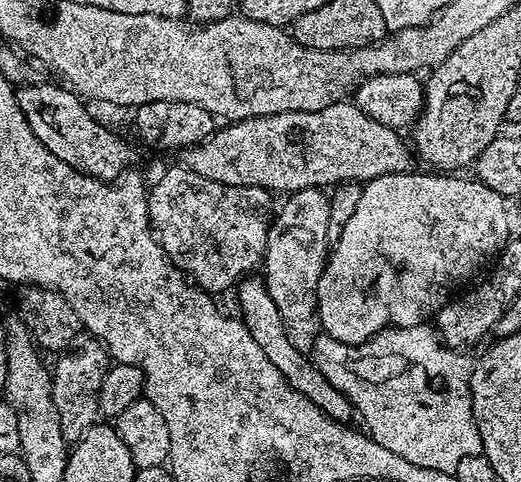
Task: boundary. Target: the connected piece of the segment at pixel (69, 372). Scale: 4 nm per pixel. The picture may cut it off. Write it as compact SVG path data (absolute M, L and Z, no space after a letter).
M84 338L71 350L63 353L57 360L60 361L56 365L53 363L50 368L52 374L52 397L54 398L54 406L58 410L58 422L62 422L64 440L71 446L80 441L82 434L86 434L86 430L90 430L90 426L97 423L98 417L101 415L100 391L102 390L102 378L106 378L108 373L110 357L99 340Z

